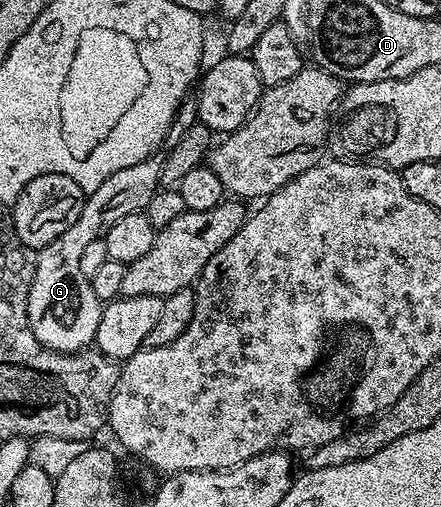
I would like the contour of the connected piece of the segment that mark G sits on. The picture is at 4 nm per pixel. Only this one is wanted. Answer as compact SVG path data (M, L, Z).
M156 157L144 159L138 165L130 165L130 169L118 169L118 173L106 177L106 181L85 198L78 221L74 221L62 237L54 237L50 245L35 252L28 294L28 330L41 348L57 353L79 353L95 340L104 309L89 276L82 273L80 258L86 245L101 238L114 221L130 213L146 211L150 199L161 190L160 164L161 160Z

